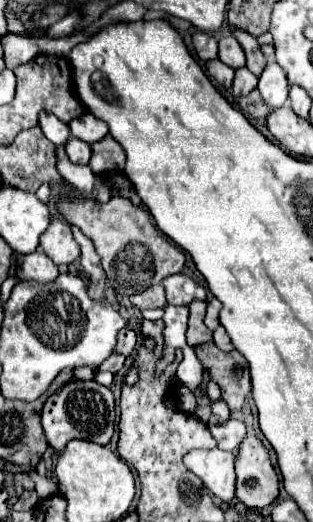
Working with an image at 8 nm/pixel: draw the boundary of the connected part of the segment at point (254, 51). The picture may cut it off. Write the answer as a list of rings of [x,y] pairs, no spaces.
[[[233,31],[233,37],[239,41],[239,45],[243,47],[245,51],[245,57],[247,57],[247,69],[253,73],[253,75],[261,75],[267,59],[263,57],[261,49],[259,49],[259,43],[253,35],[247,35],[245,31]]]

